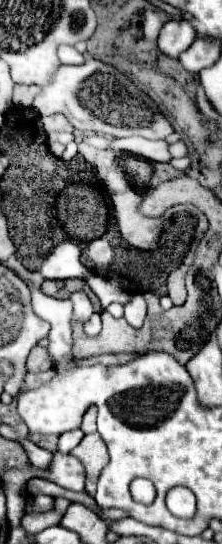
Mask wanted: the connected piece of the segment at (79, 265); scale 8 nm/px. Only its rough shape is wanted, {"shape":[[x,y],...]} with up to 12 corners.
{"shape":[[65,240],[43,260],[49,280],[87,278],[81,244]]}

